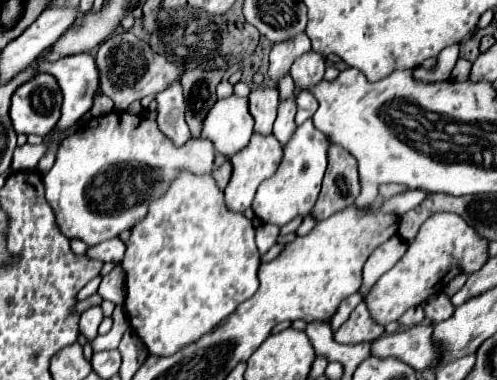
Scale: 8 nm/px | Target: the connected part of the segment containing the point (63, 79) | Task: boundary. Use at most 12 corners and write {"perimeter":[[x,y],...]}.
{"perimeter":[[90,53],[64,57],[40,69],[64,93],[64,131],[84,117],[100,85]]}

